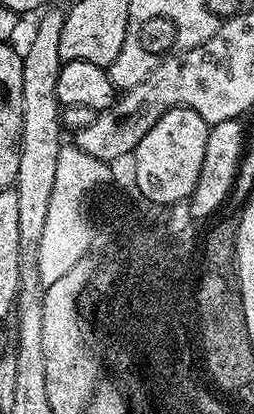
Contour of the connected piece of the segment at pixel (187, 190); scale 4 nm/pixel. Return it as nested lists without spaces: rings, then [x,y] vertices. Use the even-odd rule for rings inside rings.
[[[167,109],[162,119],[142,135],[136,173],[140,173],[140,189],[144,189],[148,197],[156,197],[156,207],[166,207],[175,201],[187,202],[191,198],[202,171],[202,155],[206,155],[209,128],[198,111]]]

